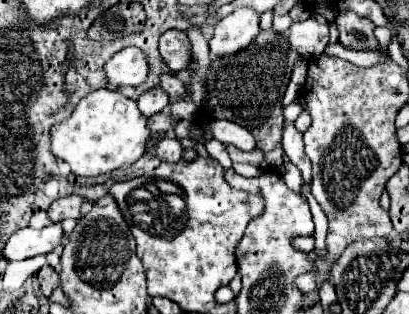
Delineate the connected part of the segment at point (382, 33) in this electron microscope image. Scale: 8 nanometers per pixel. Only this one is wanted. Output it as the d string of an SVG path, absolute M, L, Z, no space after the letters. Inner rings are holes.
M381 26L381 28L375 28L375 36L379 40L379 44L383 46L383 50L387 52L389 50L389 44L391 44L391 38L393 38L393 32L389 26Z

